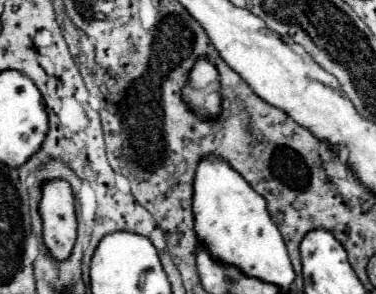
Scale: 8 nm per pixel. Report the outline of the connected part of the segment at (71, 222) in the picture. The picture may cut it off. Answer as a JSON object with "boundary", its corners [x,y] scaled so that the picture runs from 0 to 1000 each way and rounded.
{"boundary":[[[130,616],[114,629],[114,677],[104,690],[104,724],[114,738],[114,820],[146,881],[178,881],[199,833],[205,799],[205,745],[199,745],[199,697],[194,656],[178,616]]]}

